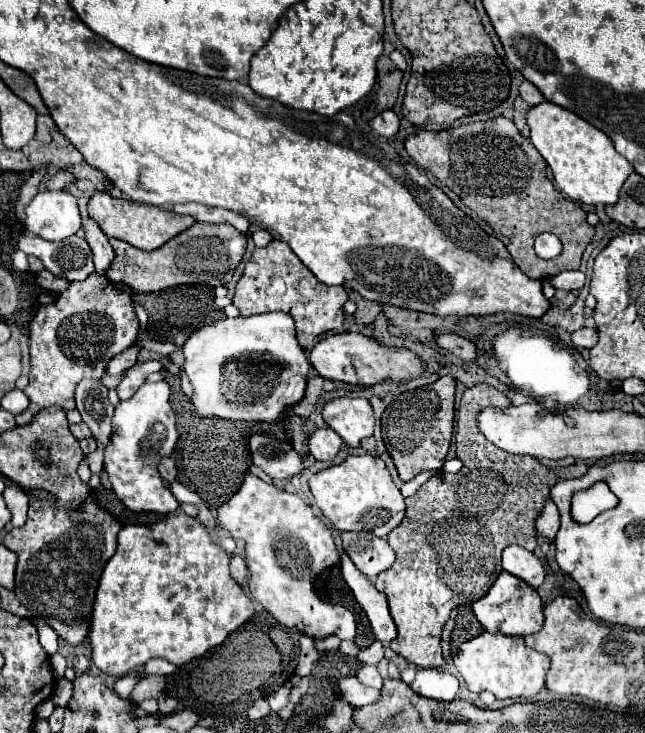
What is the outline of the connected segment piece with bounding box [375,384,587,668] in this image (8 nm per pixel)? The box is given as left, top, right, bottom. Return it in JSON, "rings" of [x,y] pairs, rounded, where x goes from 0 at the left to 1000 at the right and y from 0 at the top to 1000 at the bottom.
{"rings":[[[740,524],[721,532],[705,587],[709,622],[718,628],[718,638],[709,647],[668,652],[640,677],[628,679],[631,704],[600,734],[616,753],[616,764],[581,794],[581,802],[600,813],[616,851],[616,870],[606,876],[606,887],[650,911],[690,906],[681,879],[687,851],[705,827],[743,819],[764,799],[777,780],[780,748],[805,742],[814,750],[829,750],[829,707],[854,663],[910,644],[910,633],[901,628],[882,638],[851,638],[833,625],[771,614],[740,587],[740,565],[758,554],[786,557],[792,546],[761,524]]]}

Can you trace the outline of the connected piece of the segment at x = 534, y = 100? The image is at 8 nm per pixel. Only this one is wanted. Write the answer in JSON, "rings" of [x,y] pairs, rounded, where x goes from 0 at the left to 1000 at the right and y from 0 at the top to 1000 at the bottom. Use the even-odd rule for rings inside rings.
{"rings":[[[817,109],[808,115],[805,128],[808,128],[808,134],[811,134],[817,142],[823,142],[823,145],[833,145],[836,139],[845,136],[845,131],[842,131],[823,112],[817,112]]]}

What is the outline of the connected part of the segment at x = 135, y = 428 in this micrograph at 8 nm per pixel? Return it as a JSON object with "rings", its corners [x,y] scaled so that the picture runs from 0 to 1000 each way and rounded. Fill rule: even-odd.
{"rings":[[[222,524],[200,546],[188,546],[175,565],[172,600],[163,608],[160,636],[181,679],[206,698],[268,698],[274,679],[256,666],[243,641],[250,625],[265,622],[278,592],[259,592],[259,570],[271,570],[262,551],[262,524]]]}

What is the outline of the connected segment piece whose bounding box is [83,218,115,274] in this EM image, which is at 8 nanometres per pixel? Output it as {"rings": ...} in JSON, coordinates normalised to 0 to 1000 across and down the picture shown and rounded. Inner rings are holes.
{"rings":[[[129,297],[129,314],[132,314],[132,327],[141,336],[147,349],[147,371],[163,374],[169,357],[175,357],[178,349],[169,325],[153,314],[153,308],[141,297]]]}

